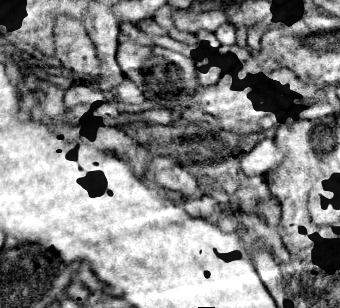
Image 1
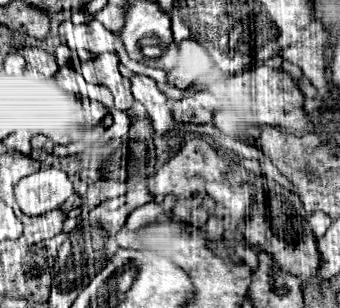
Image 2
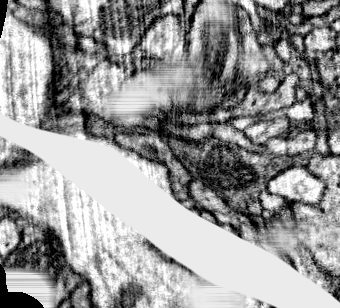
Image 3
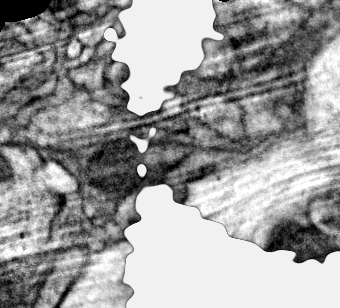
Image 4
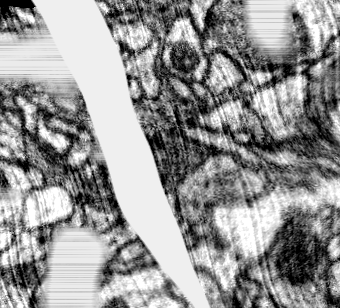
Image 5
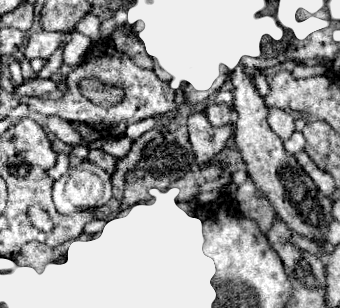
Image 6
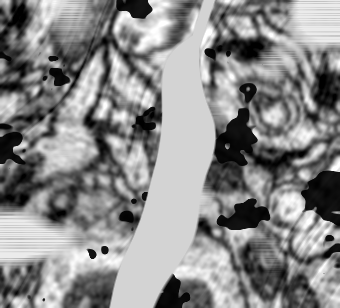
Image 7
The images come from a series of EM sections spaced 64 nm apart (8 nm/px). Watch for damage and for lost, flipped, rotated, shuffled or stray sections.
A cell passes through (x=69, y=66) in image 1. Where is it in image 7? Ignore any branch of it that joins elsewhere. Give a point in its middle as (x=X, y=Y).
(x=132, y=87)

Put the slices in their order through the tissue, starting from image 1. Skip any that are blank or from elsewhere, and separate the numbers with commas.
1, 4, 3, 5, 2, 6, 7

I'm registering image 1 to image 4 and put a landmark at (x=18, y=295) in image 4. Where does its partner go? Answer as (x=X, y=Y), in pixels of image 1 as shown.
(x=305, y=284)

